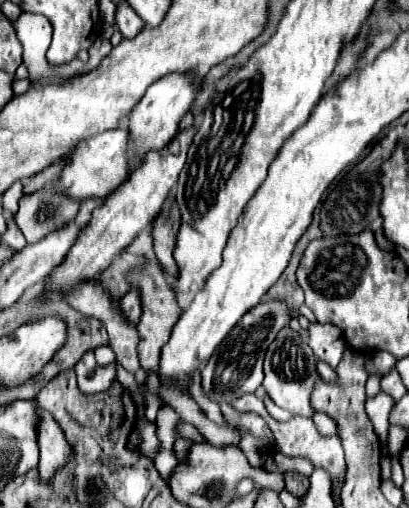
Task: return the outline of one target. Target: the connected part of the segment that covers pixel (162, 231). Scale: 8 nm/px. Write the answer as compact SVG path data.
M173 202L173 208L171 208L171 214L167 220L163 220L163 218L153 220L155 254L157 254L157 260L161 262L161 268L171 276L177 276L177 262L173 258L173 248L177 242L179 224L181 224L181 218L179 218L179 208L175 202Z

